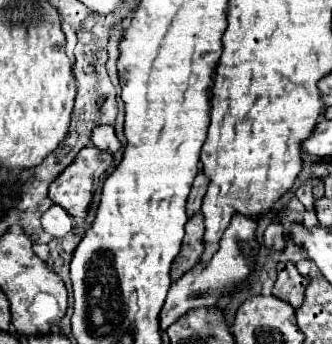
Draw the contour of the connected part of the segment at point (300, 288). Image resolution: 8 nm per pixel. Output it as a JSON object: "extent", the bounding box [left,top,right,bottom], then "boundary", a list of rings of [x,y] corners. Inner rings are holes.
{"extent":[273,263,307,309],"boundary":[[[293,263],[277,265],[277,281],[273,287],[273,297],[287,301],[295,309],[301,305],[307,287],[307,277],[303,277]]]}

